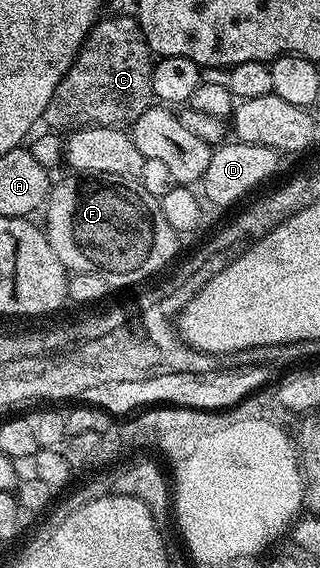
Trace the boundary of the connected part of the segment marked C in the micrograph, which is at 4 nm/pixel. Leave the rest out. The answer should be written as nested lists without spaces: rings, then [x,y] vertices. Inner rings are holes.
[[[102,16],[97,24],[89,30],[89,37],[77,53],[77,58],[71,63],[67,75],[55,87],[55,95],[51,95],[51,103],[47,103],[44,124],[50,130],[76,131],[93,128],[122,129],[131,127],[154,104],[151,75],[155,64],[154,54],[149,51],[149,44],[145,42],[143,31],[139,27],[136,16],[108,17]]]

